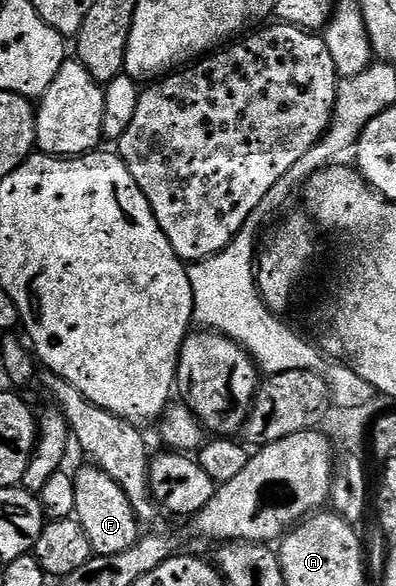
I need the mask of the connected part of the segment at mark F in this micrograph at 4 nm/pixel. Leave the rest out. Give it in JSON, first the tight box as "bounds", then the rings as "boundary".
{"bounds":[73,464,139,556],"boundary":[[[85,464],[81,471],[73,474],[75,484],[75,515],[77,523],[87,532],[87,540],[91,540],[94,555],[111,556],[119,552],[127,552],[139,537],[139,519],[133,510],[131,500],[127,500],[127,492],[107,472],[98,466]]]}

